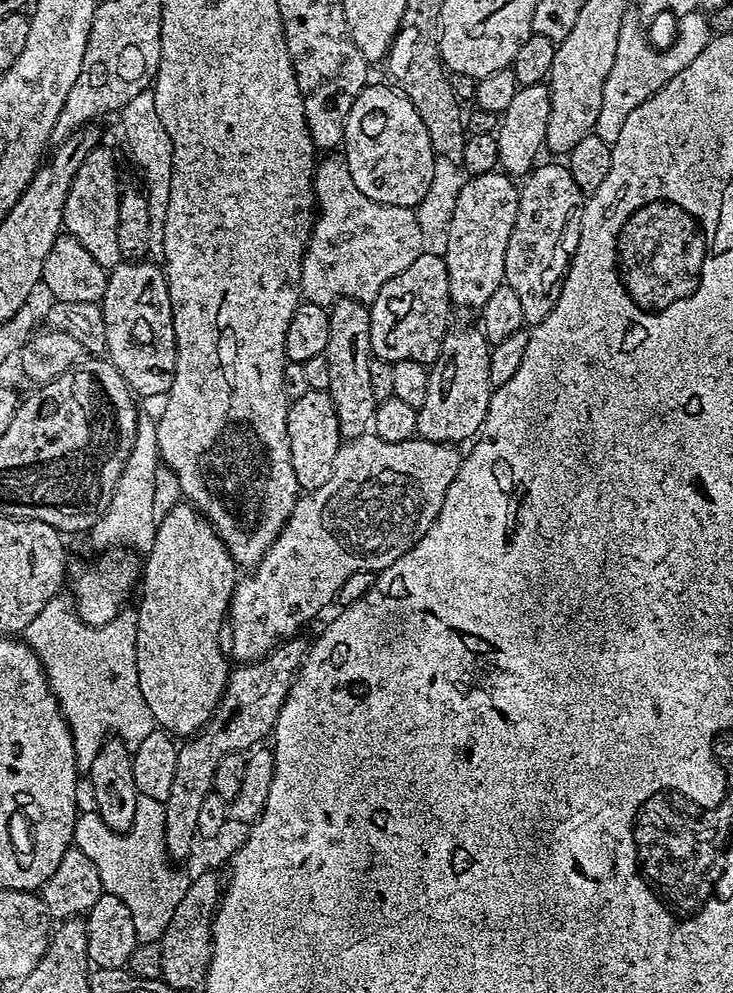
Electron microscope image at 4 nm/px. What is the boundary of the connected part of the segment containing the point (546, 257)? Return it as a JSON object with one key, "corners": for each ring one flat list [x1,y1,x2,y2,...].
{"corners":[[537,163,536,167,523,177,519,185,520,197,518,198,518,218,514,218,514,231,510,233,510,243,506,245,506,270,504,283,518,294,522,301,522,314,524,323,528,326,541,324,554,310,558,302,560,285,564,282,564,273,567,272,572,262,572,255,576,252,578,238,580,237,580,223,584,213,583,203,585,193,581,192,578,182,570,174,570,170,563,164]]}

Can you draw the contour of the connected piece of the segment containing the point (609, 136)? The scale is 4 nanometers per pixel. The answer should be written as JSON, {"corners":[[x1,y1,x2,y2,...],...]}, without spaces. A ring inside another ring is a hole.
{"corners":[[697,10,679,17,679,28,673,44,662,50,649,43,649,37,643,27,640,29,638,25,632,24,632,22,625,22,621,26,620,33,624,35,624,40,618,40,614,66,610,66,606,86,602,90,602,110,598,110,598,122,594,129,594,135,602,138,602,142,615,144,618,133,622,131,622,122,626,122,626,114,630,114,630,110,642,106,642,102,646,102,646,98,650,98,655,92,662,90,662,86,666,86,666,82,670,82,670,78,674,78,674,74,682,74,682,70,686,70,686,66,690,66,690,62,694,62,694,58,698,58,698,54,702,54,702,50,706,50,706,46,712,41,714,33,711,19,707,15,703,16,702,13,703,11]]}

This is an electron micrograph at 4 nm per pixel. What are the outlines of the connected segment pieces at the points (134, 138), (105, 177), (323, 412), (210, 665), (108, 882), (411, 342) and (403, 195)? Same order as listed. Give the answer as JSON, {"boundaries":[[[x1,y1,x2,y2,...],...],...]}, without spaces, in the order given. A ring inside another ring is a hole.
{"boundaries":[[[152,89,142,91,133,101,128,102,120,110,120,116,122,116,122,130,126,142,135,162,144,172,146,182,144,193,150,215,149,257,156,260,162,254,164,239,166,238,166,206,170,206,170,178,172,177,172,163,174,162,170,134,166,134,166,126,162,126,162,118,158,118]],[[96,147,82,162,82,166,78,166,78,174,74,174,70,194,66,194,63,231,82,242,98,266,111,270,121,259,115,232,122,185,120,186,120,176,116,173,116,160,112,157,111,150,104,147]],[[309,391,302,398,288,405,288,437,290,438,290,463,294,466,294,478,305,493,326,486,334,470,334,458,341,446,338,418,334,414,334,402,327,392]],[[179,502,168,513,159,517,156,526,154,546,146,553,146,559,142,564,142,588,144,584,144,597,140,600,140,613,135,613,136,621,136,659,141,661,140,673,138,674,138,686,142,690,142,698,146,698,146,706,150,706,150,714,156,719,157,725,163,731,176,738,191,738,207,724,209,718,216,712,220,705,220,699,224,696,224,688,228,685,230,675,230,660,222,647,222,633,226,628,228,607,232,601,232,595,238,583,238,565,226,550,222,538,212,529,212,523,206,519,196,508,187,502]],[[145,796,139,797,137,816,128,832,110,830,95,810,89,810,77,815,72,835,74,846,82,850,82,854,94,862,94,866,98,866,105,892,126,902,126,910,130,910,130,918,134,918,136,939,142,944,160,941,190,883,190,876,172,869,174,864,164,844,165,838,164,801]],[[431,251,421,252,406,270,402,270,402,274,394,274,394,278,378,290,378,298,372,300,368,313,370,346,375,359,389,362,413,360,431,366,438,358,450,330,448,319,454,315,454,309,446,262,443,255,436,253,435,256]],[[369,83,350,106,342,145,342,159,350,166,354,186,386,206,415,209,426,196,433,181,436,152,426,134,418,110,395,87]]]}

